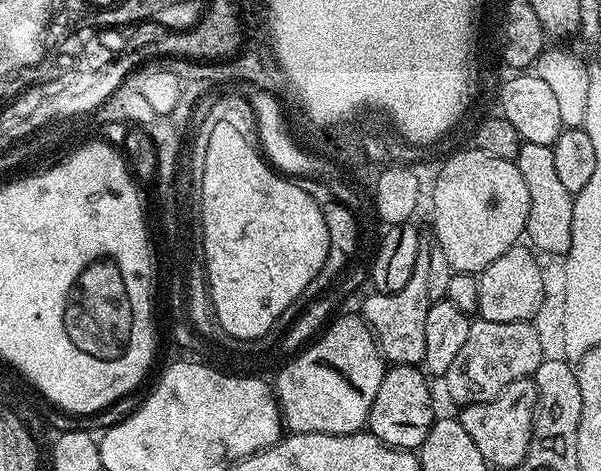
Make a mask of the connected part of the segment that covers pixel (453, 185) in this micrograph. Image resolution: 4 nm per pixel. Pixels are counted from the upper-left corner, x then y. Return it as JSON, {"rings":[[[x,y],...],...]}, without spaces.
{"rings":[[[452,151],[452,156],[448,155],[438,165],[435,189],[431,192],[431,212],[435,215],[434,243],[445,250],[452,269],[478,274],[489,262],[501,258],[505,250],[520,243],[527,231],[529,190],[514,160],[470,151]]]}

